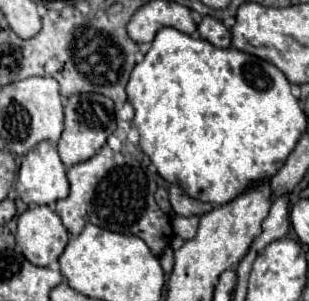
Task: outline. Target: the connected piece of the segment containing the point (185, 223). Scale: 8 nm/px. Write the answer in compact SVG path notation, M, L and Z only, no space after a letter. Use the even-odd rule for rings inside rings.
M174 217L172 219L172 229L184 241L194 239L194 235L198 231L198 217Z

